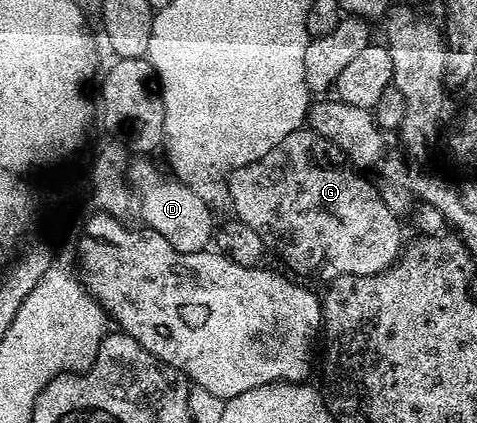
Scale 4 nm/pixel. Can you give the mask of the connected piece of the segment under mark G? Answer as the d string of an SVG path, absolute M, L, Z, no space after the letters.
M300 128L293 131L291 135L286 136L285 140L281 140L268 155L262 156L255 163L245 164L244 167L233 171L230 176L229 192L231 194L229 206L235 209L234 217L245 223L249 228L253 228L253 232L257 232L257 236L261 236L263 245L268 251L276 250L297 273L308 274L311 278L330 280L341 276L376 274L382 270L388 270L399 259L399 255L405 249L403 230L399 227L399 218L394 214L396 211L393 209L391 202L381 195L376 183L370 177L364 176L348 162L347 155L341 152L341 148L337 148L337 144L325 140L316 130L310 128Z

